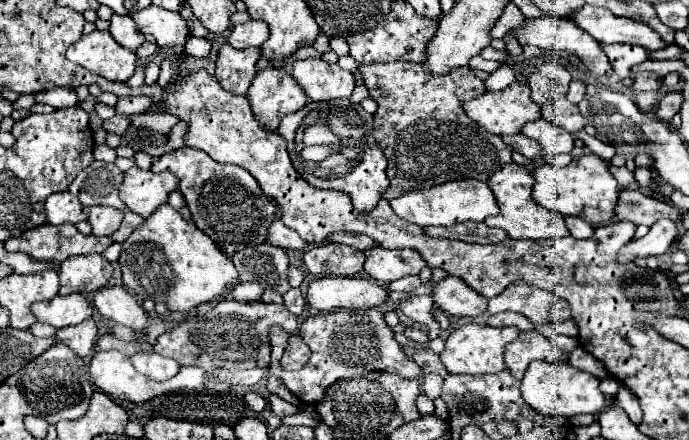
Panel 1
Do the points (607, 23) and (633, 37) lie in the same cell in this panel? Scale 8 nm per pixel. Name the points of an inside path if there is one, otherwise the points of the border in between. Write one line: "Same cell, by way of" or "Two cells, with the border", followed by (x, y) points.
Same cell, by way of (621, 28)

